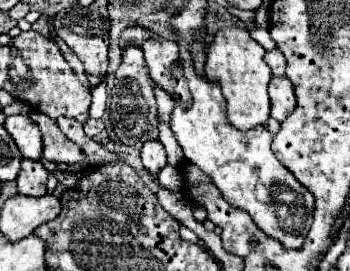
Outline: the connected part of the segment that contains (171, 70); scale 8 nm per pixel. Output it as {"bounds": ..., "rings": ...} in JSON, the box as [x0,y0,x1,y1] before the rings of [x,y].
{"bounds":[143,34,191,108],"rings":[[[153,34],[153,38],[149,38],[143,44],[143,52],[145,52],[145,60],[147,60],[153,82],[159,88],[163,88],[173,100],[181,102],[183,108],[191,106],[189,86],[181,72],[179,46],[175,42],[169,42]]]}

